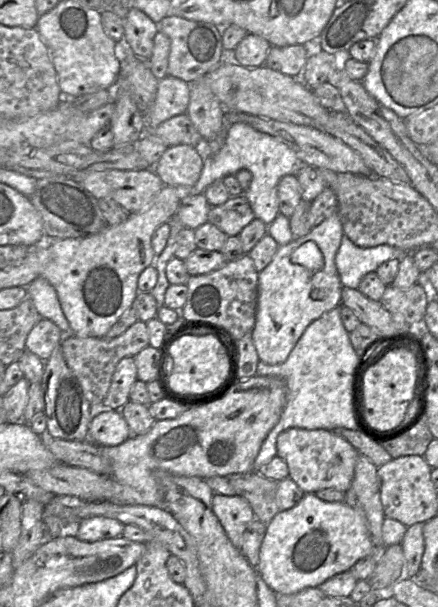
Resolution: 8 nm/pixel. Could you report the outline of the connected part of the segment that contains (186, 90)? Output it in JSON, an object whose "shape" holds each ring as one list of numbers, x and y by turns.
{"shape":[[167,75,158,82,157,95,149,109,142,113,146,133,166,120,186,114,190,101,190,88,187,82]]}

